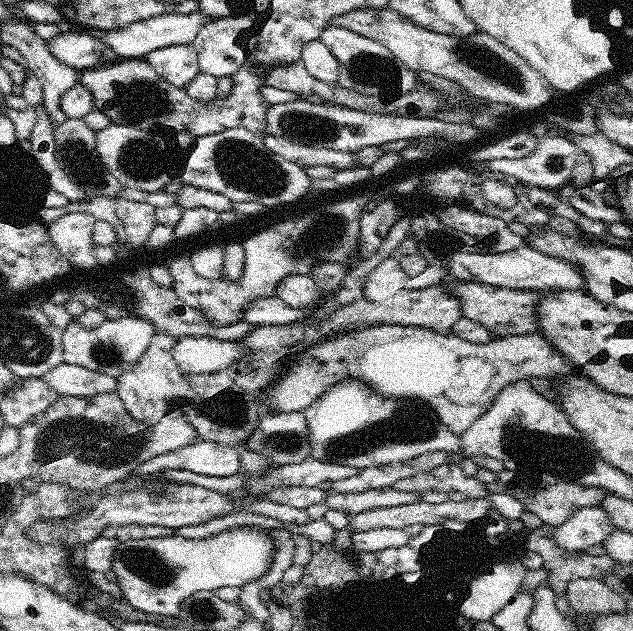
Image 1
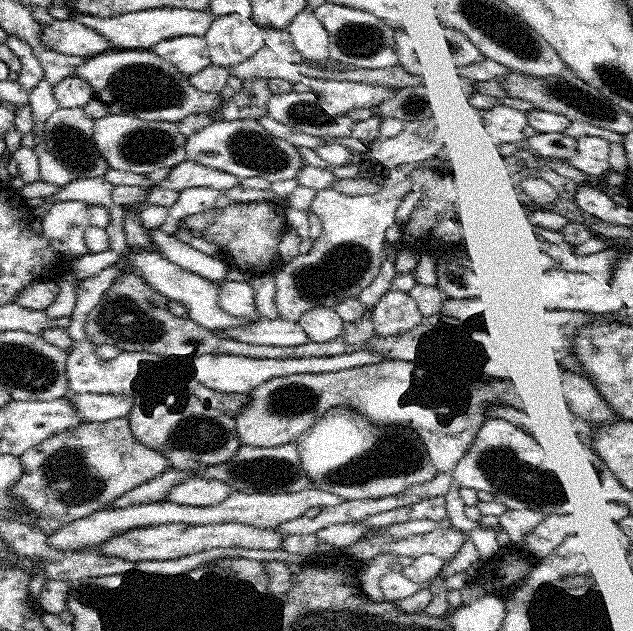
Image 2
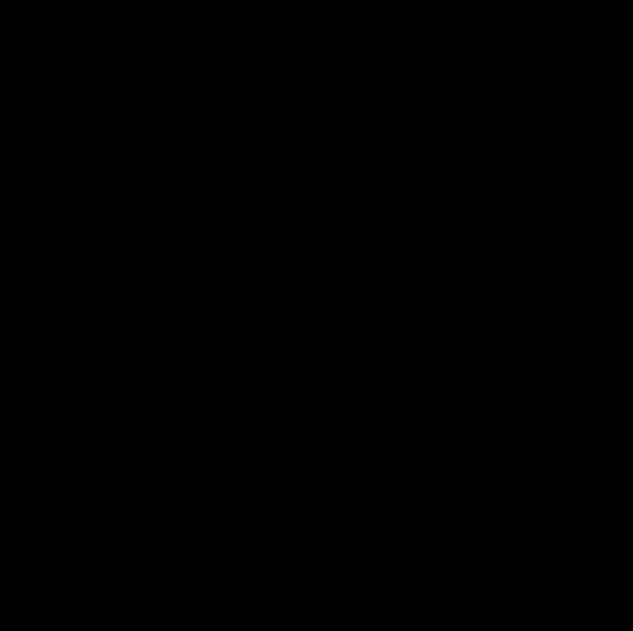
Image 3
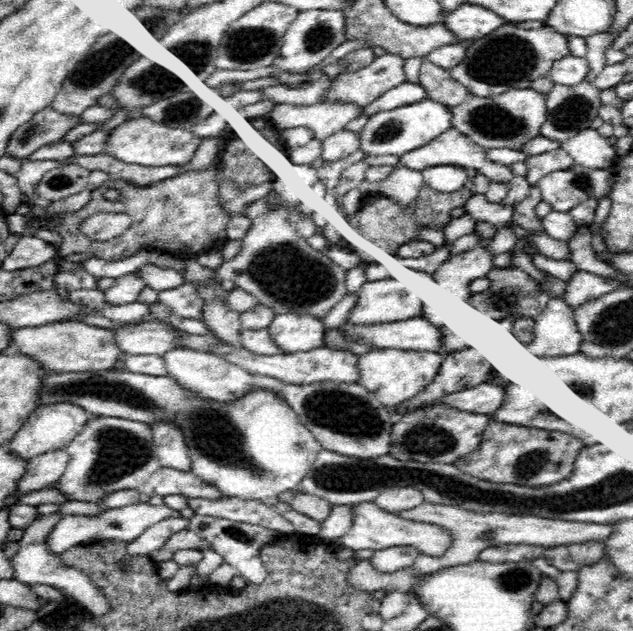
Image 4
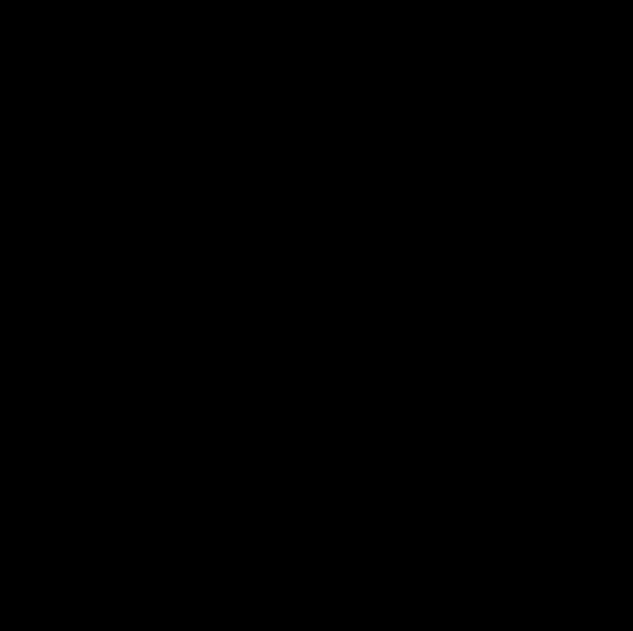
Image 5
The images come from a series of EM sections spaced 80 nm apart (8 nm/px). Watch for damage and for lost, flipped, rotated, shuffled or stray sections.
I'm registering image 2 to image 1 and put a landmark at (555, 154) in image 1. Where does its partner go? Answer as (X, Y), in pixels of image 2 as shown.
(588, 149)

